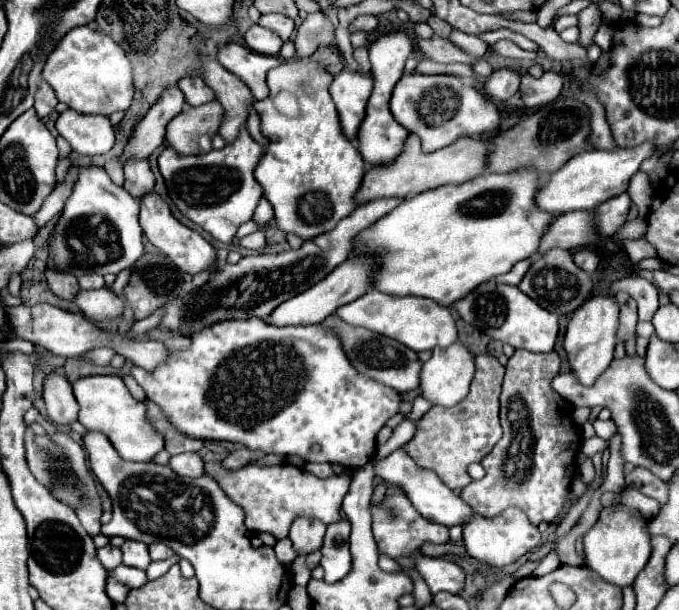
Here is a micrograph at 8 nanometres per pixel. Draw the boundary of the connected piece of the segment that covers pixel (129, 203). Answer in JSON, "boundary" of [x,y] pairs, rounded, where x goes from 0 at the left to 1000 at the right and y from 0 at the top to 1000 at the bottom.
{"boundary":[[[121,272],[103,325],[91,344],[82,384],[74,393],[82,413],[82,436],[94,446],[174,449],[212,416],[209,374],[203,367],[203,331],[180,305],[171,305],[147,272]]]}

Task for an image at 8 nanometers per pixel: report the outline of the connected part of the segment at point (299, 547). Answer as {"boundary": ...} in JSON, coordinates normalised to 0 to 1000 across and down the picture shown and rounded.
{"boundary":[[[439,846],[430,856],[424,882],[430,885],[430,892],[433,892],[433,898],[436,898],[439,908],[445,908],[445,905],[457,908],[457,905],[462,905],[465,898],[474,895],[477,872],[480,872],[480,859],[477,856],[471,856],[465,849]]]}

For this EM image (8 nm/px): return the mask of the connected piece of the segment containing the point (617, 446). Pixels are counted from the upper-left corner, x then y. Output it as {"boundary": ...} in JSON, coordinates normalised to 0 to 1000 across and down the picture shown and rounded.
{"boundary":[[[909,708],[897,723],[898,748],[894,761],[894,779],[884,805],[913,808],[920,800],[918,779],[919,754],[915,746],[915,715]]]}

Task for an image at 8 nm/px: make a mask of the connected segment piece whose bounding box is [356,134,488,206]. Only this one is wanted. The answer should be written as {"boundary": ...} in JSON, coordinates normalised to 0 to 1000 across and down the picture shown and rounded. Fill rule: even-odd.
{"boundary":[[[604,220],[595,233],[595,249],[577,262],[577,269],[554,269],[539,275],[533,305],[524,315],[524,338],[557,328],[557,325],[607,325],[613,318],[622,318],[627,311],[639,311],[657,302],[677,302],[686,298],[704,285],[713,282],[716,272],[716,252],[719,233],[713,230],[695,230],[695,226],[677,226],[666,239],[648,243],[636,252],[619,249],[619,230],[613,220]]]}

